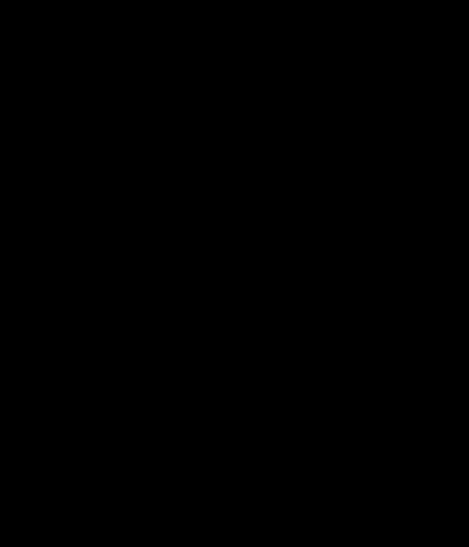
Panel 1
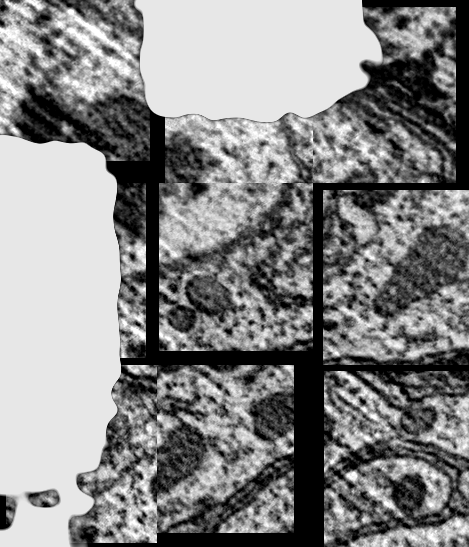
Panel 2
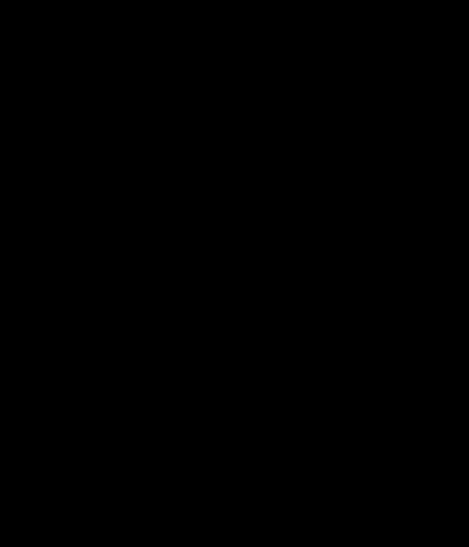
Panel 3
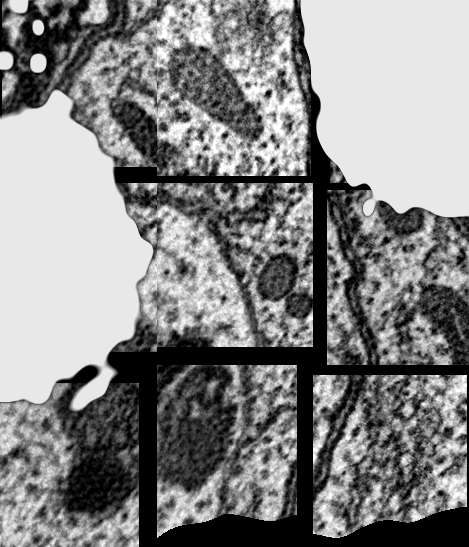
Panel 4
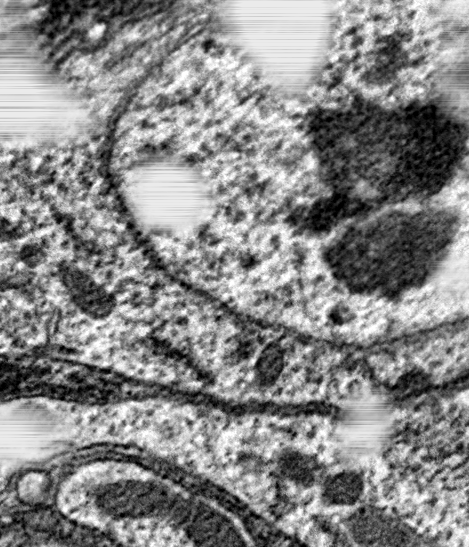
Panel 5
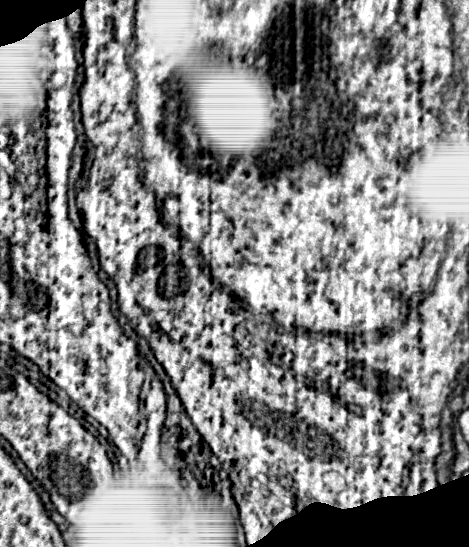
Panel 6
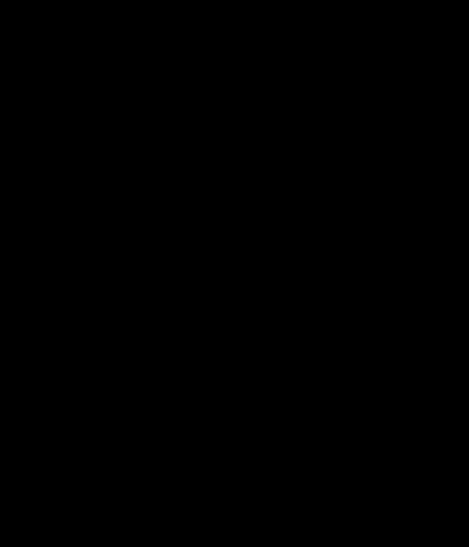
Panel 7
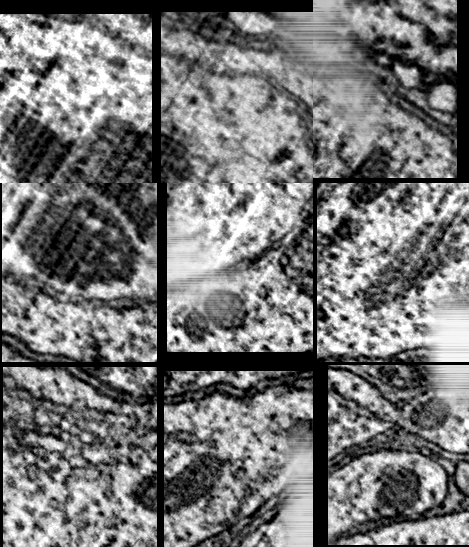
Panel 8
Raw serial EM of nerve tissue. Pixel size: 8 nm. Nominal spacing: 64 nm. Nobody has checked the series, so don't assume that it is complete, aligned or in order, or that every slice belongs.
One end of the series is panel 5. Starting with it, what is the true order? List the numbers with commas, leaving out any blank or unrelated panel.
5, 6, 8, 4, 2

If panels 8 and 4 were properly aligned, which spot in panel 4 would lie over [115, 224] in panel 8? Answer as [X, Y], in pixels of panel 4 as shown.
[178, 387]

